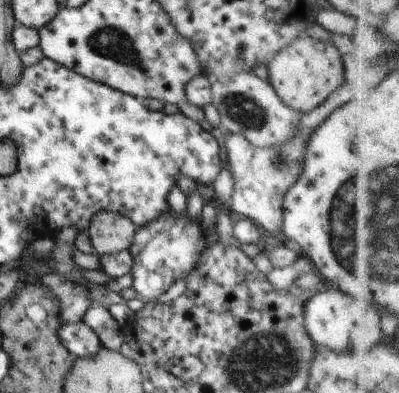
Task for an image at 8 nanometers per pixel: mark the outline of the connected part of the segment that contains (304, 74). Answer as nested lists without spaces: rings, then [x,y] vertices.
[[[309,35],[300,36],[266,64],[268,82],[286,106],[299,113],[310,112],[326,101],[341,84],[344,84],[343,47],[340,41],[331,43]]]

